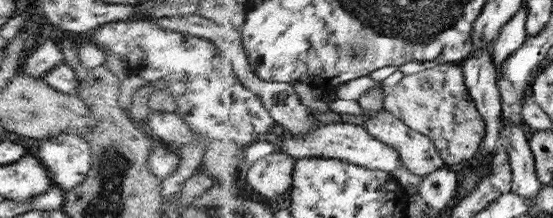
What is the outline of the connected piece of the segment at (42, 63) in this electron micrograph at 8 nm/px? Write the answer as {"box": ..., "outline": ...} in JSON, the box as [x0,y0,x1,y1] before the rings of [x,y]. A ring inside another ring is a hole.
{"box":[21,39,65,79],"outline":[[[46,39],[22,64],[21,71],[36,79],[42,79],[45,72],[65,62],[63,52],[51,39]]]}

